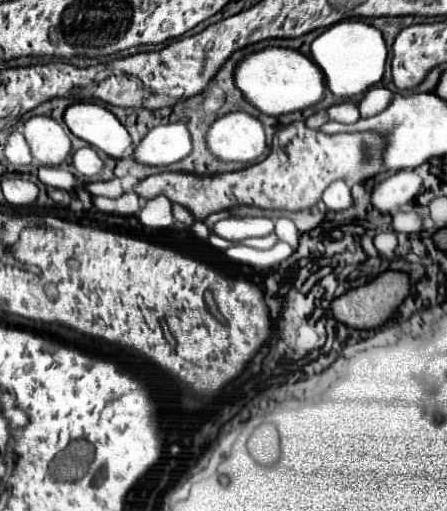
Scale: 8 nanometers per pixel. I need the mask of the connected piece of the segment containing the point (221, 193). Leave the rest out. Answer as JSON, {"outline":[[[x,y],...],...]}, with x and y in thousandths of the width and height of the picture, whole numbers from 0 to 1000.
{"outline":[[[671,243],[662,270],[653,270],[649,286],[635,290],[635,297],[640,297],[635,309],[622,309],[622,286],[613,278],[609,297],[595,313],[586,313],[568,325],[555,325],[537,337],[506,337],[506,341],[483,341],[483,344],[461,344],[461,348],[447,348],[434,341],[412,341],[412,337],[362,337],[362,341],[345,341],[345,344],[331,344],[331,348],[304,356],[295,364],[295,372],[318,391],[336,391],[345,384],[371,384],[380,395],[407,399],[434,423],[438,434],[452,434],[461,423],[470,423],[479,415],[515,411],[515,407],[528,407],[541,399],[577,403],[591,411],[680,411],[680,407],[702,403],[720,387],[720,376],[752,352],[805,360],[805,356],[819,356],[823,348],[837,348],[846,337],[855,337],[859,333],[859,313],[855,313],[859,290],[864,290],[864,270],[850,266],[846,258],[832,258],[832,254],[823,254],[823,258],[765,258],[765,262],[738,266],[738,262],[725,262],[716,254],[698,254],[698,250],[685,250]]]}

